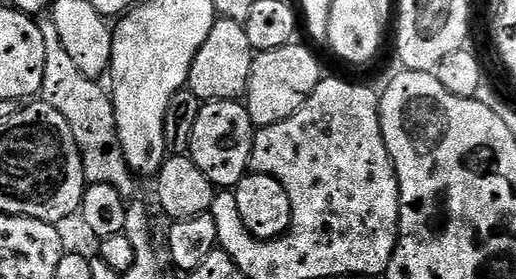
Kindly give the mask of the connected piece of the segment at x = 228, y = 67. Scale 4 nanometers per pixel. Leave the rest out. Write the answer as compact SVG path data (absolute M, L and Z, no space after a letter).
M219 18L209 32L205 44L201 44L201 52L193 60L193 68L187 77L186 89L197 96L200 103L234 102L242 99L247 93L249 72L256 55L249 44L249 36L245 36L243 23L228 18Z

